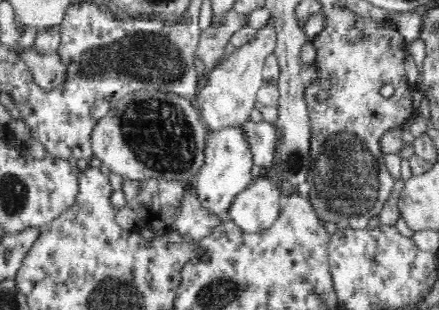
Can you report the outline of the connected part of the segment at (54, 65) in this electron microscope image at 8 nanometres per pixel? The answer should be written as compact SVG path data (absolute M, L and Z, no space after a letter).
M34 48L20 55L32 70L34 82L45 91L58 89L68 79L68 67L63 63L57 52L38 54Z

